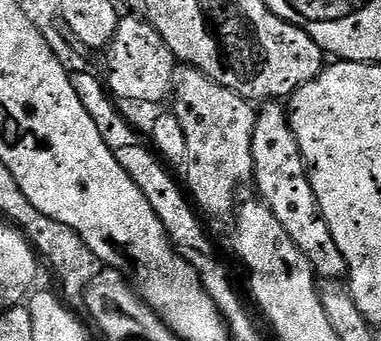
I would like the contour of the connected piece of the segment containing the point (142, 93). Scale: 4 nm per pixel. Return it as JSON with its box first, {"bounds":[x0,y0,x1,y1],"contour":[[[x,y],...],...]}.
{"bounds":[107,16,178,103],"contour":[[[139,16],[131,17],[121,17],[116,35],[112,38],[112,45],[107,47],[107,89],[120,100],[163,103],[164,98],[173,97],[178,85],[177,56],[155,27]]]}

